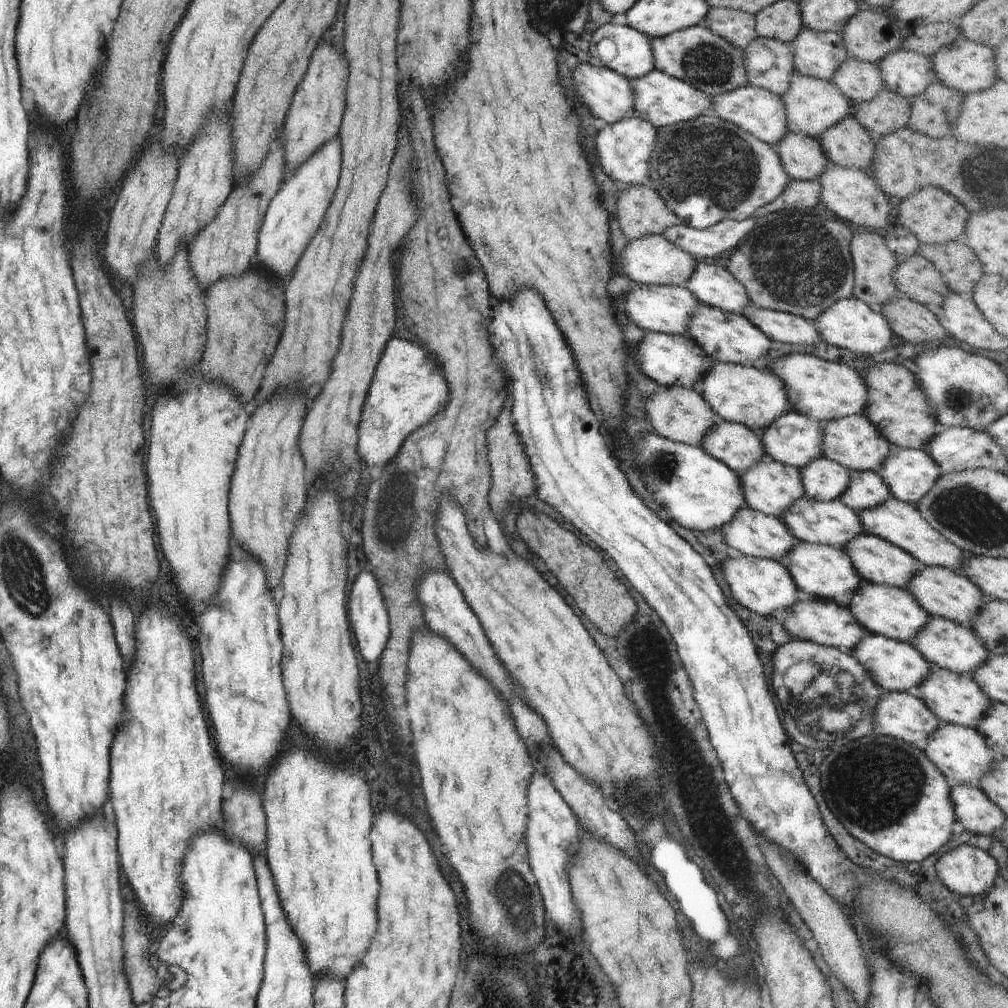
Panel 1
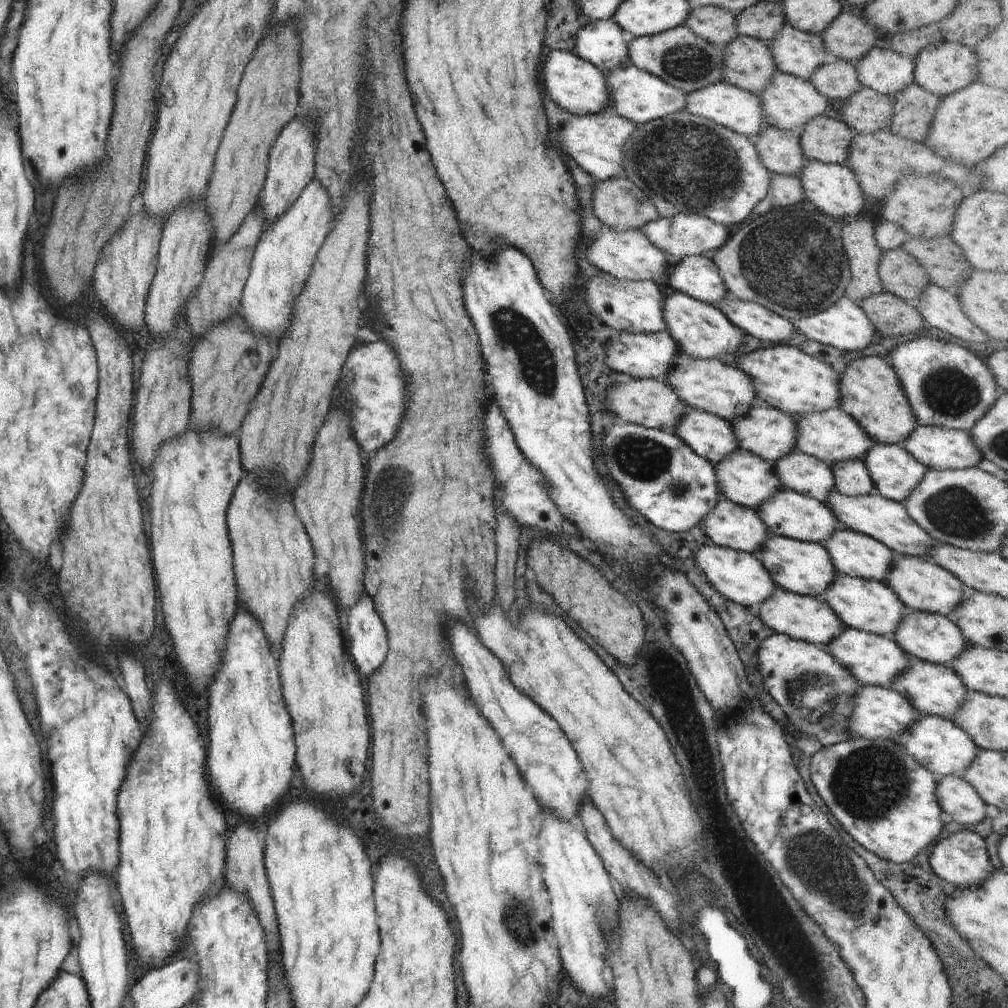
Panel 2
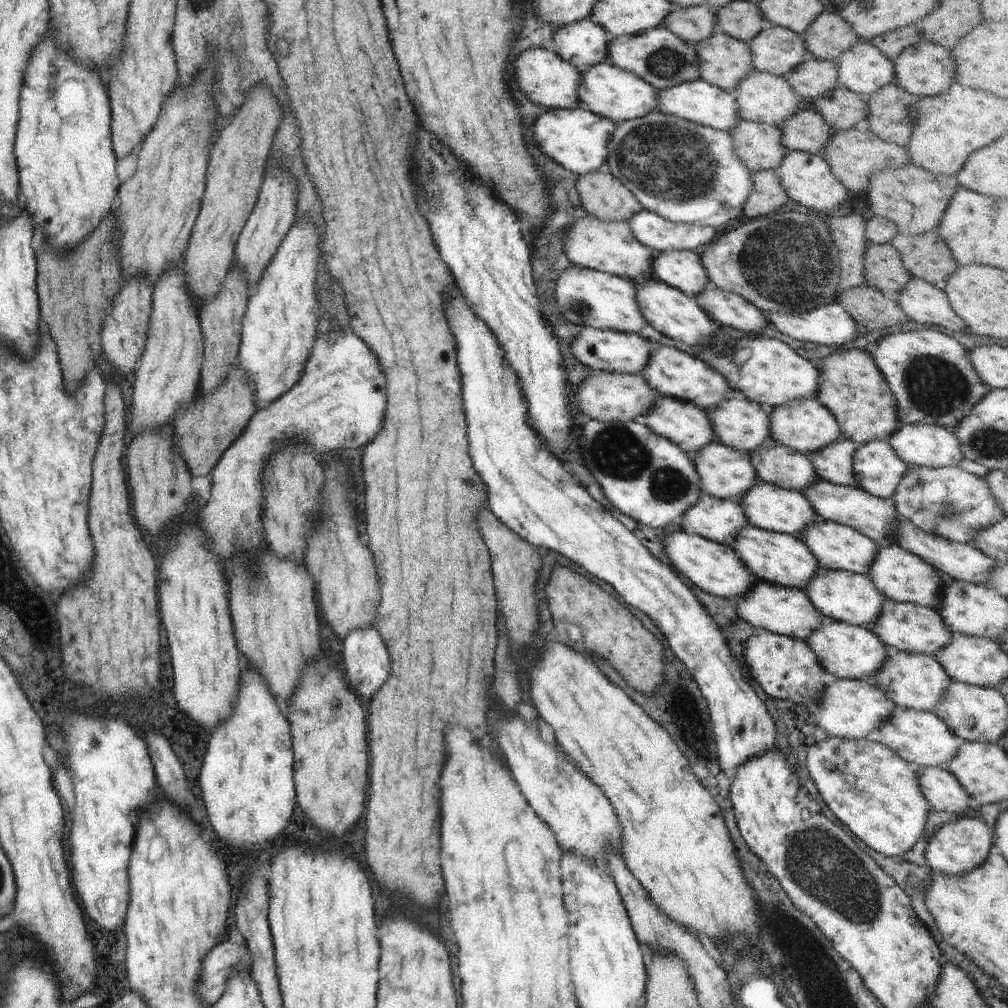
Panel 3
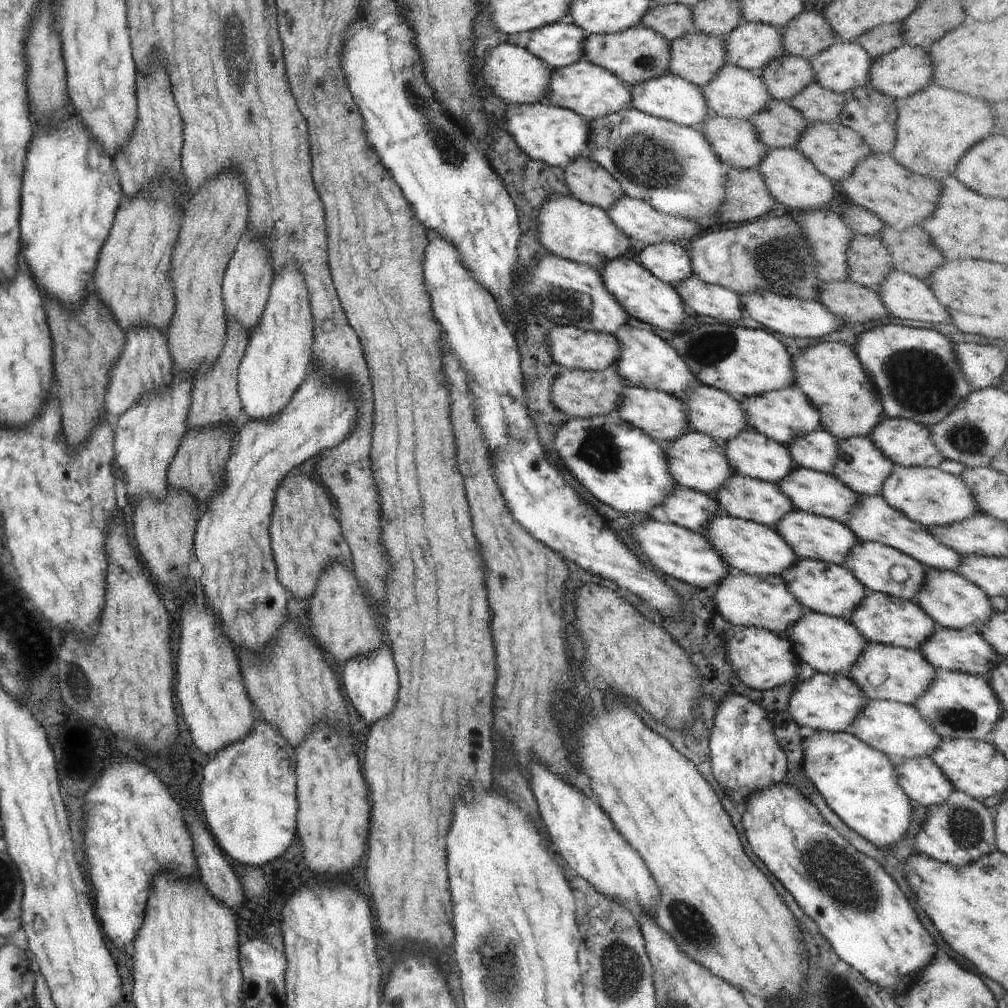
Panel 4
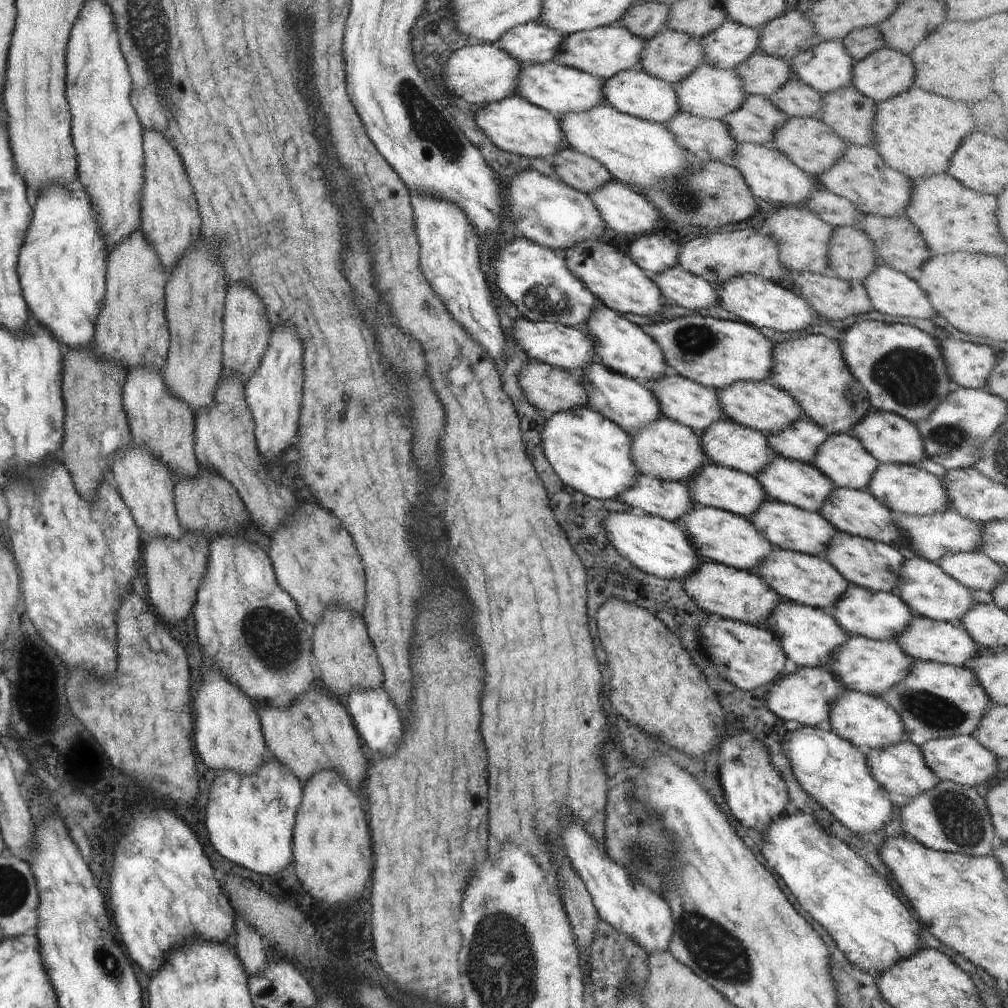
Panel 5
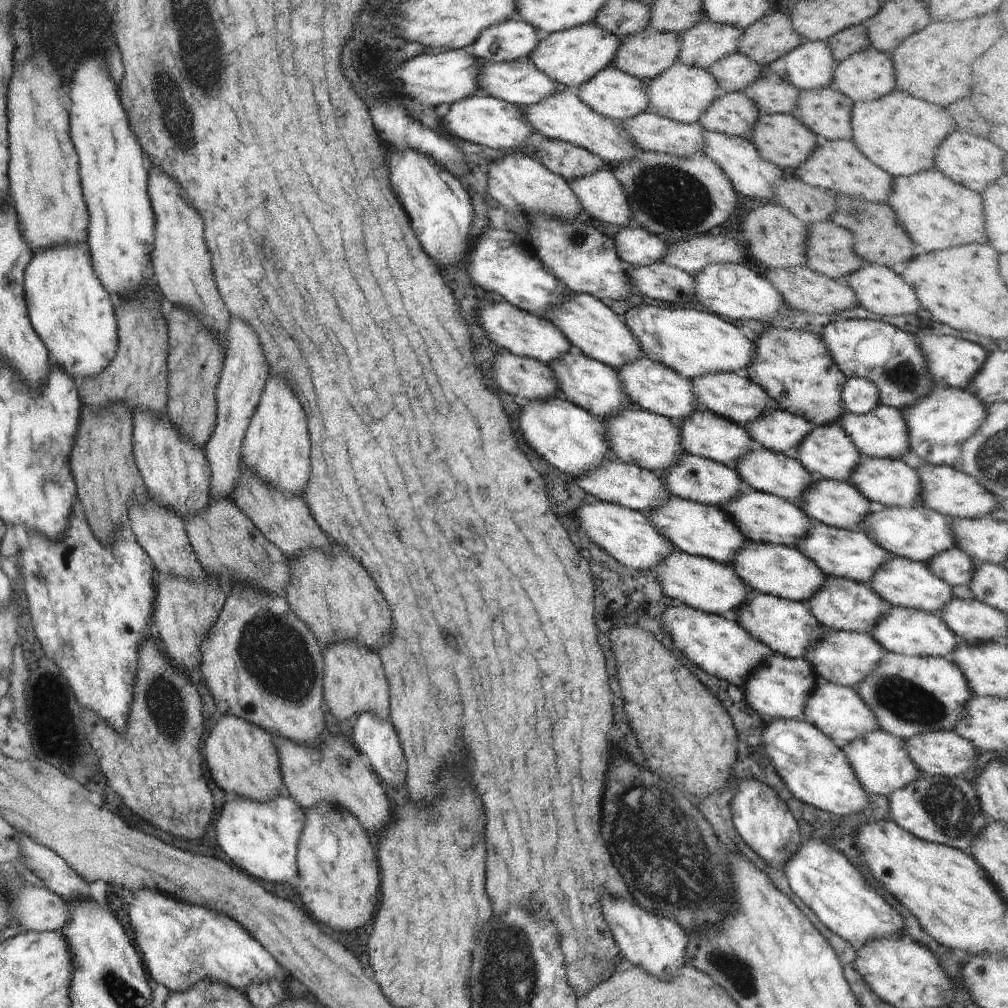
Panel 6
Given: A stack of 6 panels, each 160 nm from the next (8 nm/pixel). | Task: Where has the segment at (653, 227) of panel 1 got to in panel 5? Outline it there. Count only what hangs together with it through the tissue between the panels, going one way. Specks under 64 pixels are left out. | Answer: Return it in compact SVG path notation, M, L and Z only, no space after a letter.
M564 147L552 156L551 165L557 178L574 190L588 194L614 178L608 169L591 156L572 147Z

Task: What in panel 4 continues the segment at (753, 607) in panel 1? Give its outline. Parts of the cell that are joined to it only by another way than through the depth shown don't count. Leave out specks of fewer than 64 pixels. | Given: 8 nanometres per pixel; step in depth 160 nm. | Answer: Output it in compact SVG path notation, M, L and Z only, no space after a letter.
M651 518L637 519L635 524L636 526L632 526L632 536L640 545L640 551L647 556L649 564L666 576L673 576L690 586L712 591L730 571L710 541L700 533L692 532L679 524Z

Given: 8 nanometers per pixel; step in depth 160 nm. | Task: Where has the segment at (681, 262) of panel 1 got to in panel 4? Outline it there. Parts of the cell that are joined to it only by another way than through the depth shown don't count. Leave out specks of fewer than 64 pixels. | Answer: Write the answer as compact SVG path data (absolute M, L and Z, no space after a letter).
M552 195L537 212L537 239L548 253L601 270L606 263L636 247L609 216L597 206L570 195Z

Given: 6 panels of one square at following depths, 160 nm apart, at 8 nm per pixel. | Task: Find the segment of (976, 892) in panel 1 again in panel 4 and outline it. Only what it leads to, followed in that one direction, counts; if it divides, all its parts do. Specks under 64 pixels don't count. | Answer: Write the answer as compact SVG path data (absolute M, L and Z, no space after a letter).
M954 789L944 803L928 808L920 831L915 836L918 853L954 867L976 862L997 850L993 810L961 790Z

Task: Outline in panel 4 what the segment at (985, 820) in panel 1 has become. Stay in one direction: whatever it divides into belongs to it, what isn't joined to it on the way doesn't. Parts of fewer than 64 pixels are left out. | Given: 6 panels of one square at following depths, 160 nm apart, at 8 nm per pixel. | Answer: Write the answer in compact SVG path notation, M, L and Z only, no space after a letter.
M926 755L904 758L894 768L900 788L910 800L922 806L930 808L944 803L955 789L948 777Z

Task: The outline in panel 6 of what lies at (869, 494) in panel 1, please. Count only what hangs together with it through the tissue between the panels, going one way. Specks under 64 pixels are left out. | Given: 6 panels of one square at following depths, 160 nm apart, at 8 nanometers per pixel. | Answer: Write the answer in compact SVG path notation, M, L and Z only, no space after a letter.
M778 408L762 413L744 428L749 432L751 440L756 440L764 448L772 452L793 454L814 425L803 416Z

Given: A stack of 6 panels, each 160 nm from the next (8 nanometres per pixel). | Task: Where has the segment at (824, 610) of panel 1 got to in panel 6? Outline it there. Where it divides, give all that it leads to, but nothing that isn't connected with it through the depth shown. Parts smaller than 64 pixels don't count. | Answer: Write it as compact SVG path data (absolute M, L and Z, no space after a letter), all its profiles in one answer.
M674 548L654 570L657 570L657 579L664 594L693 609L720 615L738 610L749 599L750 588L730 565L720 564L706 557L691 555Z

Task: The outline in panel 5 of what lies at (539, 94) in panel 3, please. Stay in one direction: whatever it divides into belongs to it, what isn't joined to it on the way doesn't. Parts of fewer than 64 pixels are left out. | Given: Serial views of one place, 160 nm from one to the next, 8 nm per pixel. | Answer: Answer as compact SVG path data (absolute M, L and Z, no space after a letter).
M474 42L455 50L443 68L445 88L476 108L502 100L506 95L514 95L522 65L494 43Z

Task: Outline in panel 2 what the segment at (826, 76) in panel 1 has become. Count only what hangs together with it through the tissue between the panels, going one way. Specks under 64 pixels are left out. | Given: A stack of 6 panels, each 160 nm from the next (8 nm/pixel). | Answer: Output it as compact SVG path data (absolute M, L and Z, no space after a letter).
M786 22L768 45L776 69L804 80L809 80L828 56L820 35L798 30Z

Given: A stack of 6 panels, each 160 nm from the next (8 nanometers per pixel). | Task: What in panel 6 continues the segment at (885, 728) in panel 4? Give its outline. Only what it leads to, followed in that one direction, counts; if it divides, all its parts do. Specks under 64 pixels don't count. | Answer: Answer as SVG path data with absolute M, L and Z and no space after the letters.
M819 679L816 687L805 702L804 721L817 726L829 736L834 744L842 748L845 744L854 742L859 736L879 729L874 712L862 700L854 687L845 687Z

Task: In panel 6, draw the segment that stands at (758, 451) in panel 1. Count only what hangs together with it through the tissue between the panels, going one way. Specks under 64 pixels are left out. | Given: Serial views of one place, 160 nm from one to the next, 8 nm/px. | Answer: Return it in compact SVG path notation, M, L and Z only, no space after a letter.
M572 346L559 359L550 361L548 366L557 380L559 394L601 420L617 415L620 411L625 411L626 407L633 406L623 391L617 370L588 358L576 346Z

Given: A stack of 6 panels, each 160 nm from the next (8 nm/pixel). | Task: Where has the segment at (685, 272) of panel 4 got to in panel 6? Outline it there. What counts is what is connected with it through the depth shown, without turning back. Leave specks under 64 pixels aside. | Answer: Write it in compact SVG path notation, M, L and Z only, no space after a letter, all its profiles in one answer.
M634 223L622 227L613 239L618 256L630 267L648 266L654 261L661 261L668 246L664 238L650 234Z

